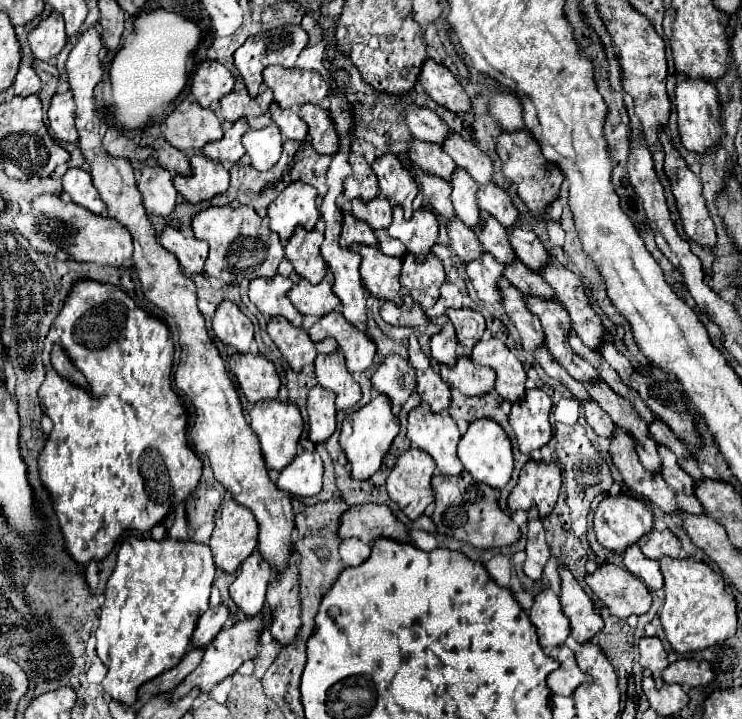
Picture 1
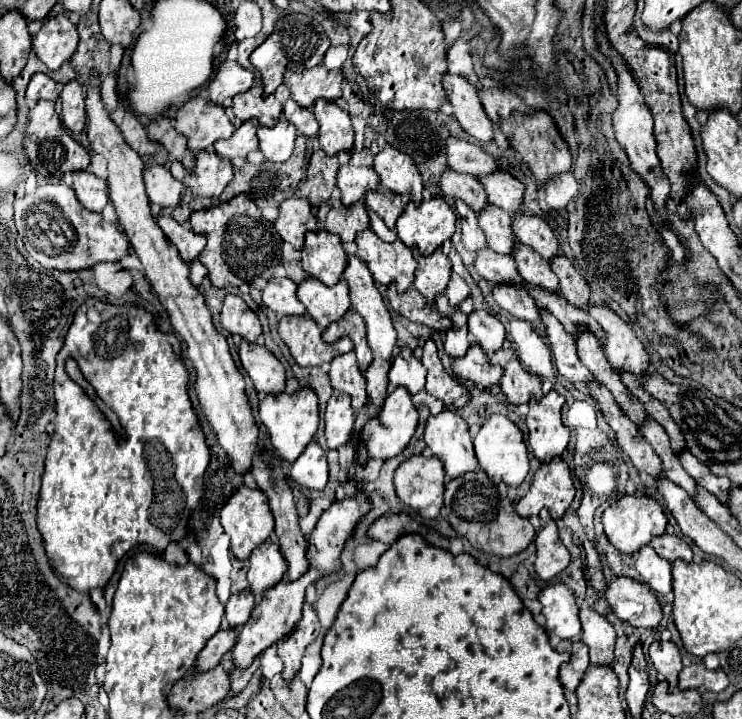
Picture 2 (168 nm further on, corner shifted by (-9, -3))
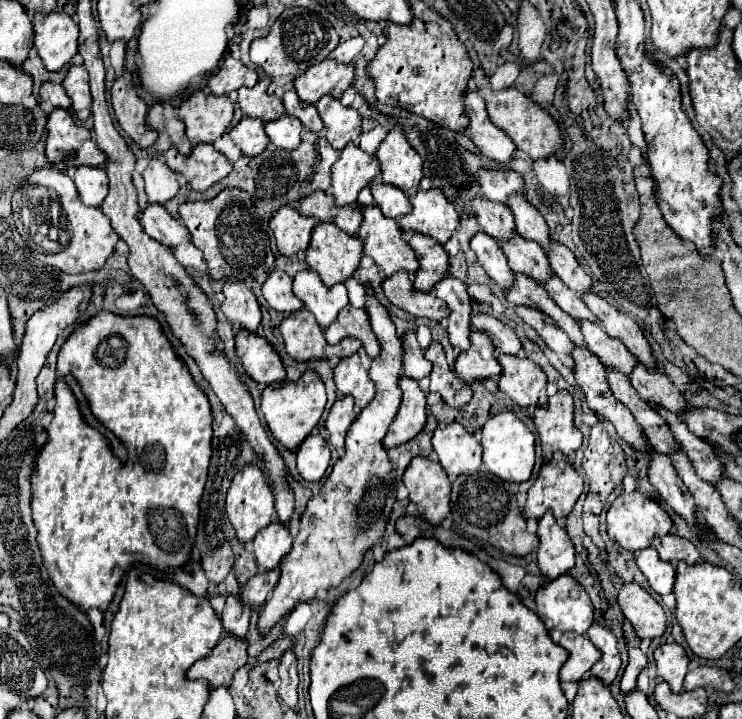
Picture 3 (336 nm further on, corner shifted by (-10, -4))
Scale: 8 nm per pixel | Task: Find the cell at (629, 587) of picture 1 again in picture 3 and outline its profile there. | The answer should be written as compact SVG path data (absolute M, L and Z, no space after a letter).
M639 584L623 586L619 592L619 606L641 640L659 638L665 632L665 612L661 604Z

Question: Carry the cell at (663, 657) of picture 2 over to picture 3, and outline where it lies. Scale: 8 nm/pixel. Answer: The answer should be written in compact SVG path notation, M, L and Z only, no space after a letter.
M677 642L661 644L653 652L655 664L657 664L657 674L671 686L673 692L683 692L683 678L687 674L687 664L689 656L683 646Z

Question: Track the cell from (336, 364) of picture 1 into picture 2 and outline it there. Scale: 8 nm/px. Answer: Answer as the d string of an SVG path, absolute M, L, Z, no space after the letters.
M348 351L344 355L338 355L330 363L330 383L336 391L348 393L352 397L352 409L358 411L366 405L366 381L362 371L358 369L358 363L354 359L354 351Z

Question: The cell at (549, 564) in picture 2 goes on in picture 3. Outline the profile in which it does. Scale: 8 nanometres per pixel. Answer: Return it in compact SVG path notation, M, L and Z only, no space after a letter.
M545 512L539 520L539 550L537 550L537 564L541 574L549 580L567 574L575 566L575 546L569 540L567 532L557 524L553 512Z

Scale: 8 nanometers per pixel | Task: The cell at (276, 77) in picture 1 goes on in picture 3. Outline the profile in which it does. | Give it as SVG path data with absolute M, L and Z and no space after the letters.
M323 60L311 66L303 76L295 78L295 90L299 98L309 104L315 104L325 94L341 98L343 92L351 86L353 76L353 64Z

